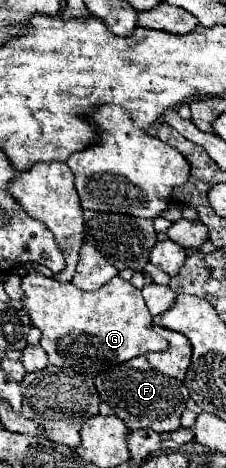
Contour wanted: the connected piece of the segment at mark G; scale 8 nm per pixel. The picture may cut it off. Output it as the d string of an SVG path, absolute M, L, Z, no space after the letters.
M31 270L23 276L21 288L25 292L23 306L33 326L41 330L41 348L47 352L49 364L53 366L71 368L95 378L99 372L143 356L145 352L167 350L167 340L153 332L153 316L147 312L141 290L119 276L95 292L85 292L71 282L61 282Z

